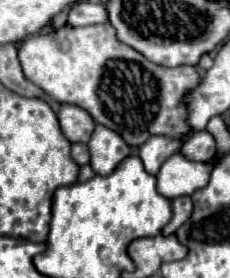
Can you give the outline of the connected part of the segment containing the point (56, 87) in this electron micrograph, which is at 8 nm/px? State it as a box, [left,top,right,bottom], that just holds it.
[19,23,201,147]

